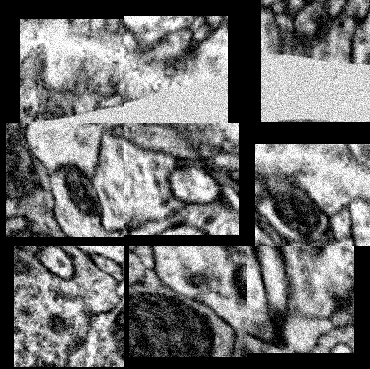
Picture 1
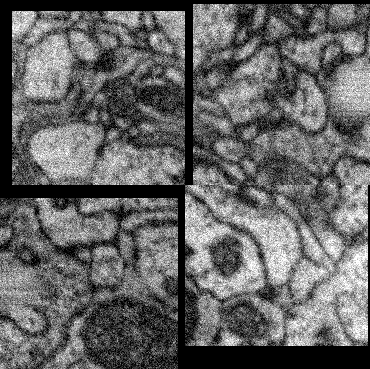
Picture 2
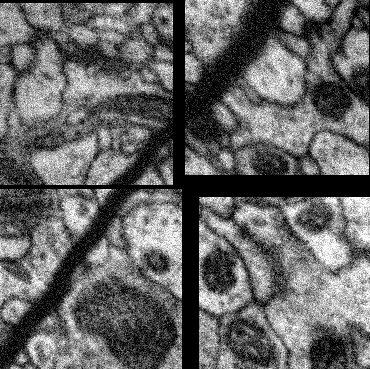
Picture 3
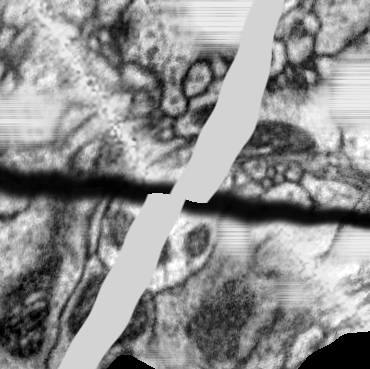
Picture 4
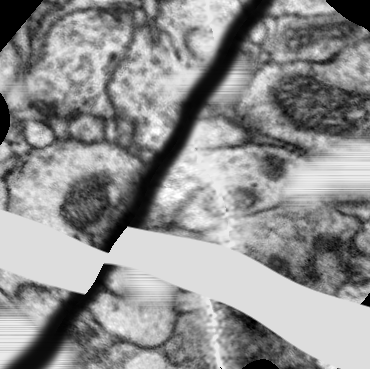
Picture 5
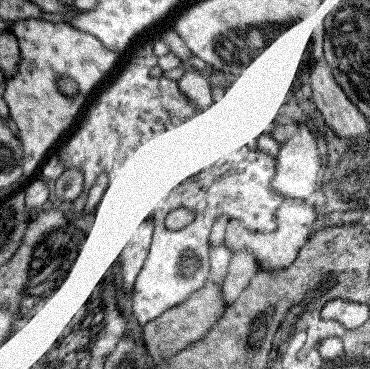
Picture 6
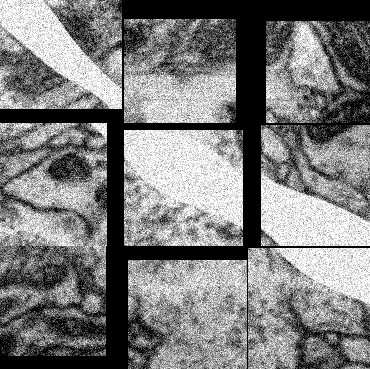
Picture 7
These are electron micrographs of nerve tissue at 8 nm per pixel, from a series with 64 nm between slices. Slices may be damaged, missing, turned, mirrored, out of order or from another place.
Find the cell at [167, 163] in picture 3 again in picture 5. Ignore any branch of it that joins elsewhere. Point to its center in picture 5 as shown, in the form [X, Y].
[216, 132]

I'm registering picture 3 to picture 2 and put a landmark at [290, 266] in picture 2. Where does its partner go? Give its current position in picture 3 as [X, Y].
[285, 285]

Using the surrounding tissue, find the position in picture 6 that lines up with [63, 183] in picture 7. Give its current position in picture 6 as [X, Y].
[168, 265]

